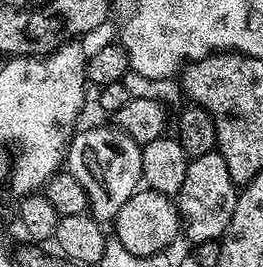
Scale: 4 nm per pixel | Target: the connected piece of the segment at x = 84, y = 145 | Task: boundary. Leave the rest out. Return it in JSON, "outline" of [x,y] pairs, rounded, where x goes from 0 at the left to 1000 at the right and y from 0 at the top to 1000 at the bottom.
{"outline":[[[414,464],[281,491],[247,577],[255,640],[289,667],[300,697],[316,697],[316,712],[331,712],[338,794],[357,824],[388,831],[441,828],[452,787],[468,787],[468,757],[510,734],[544,689],[540,543],[521,539],[498,502]]]}

